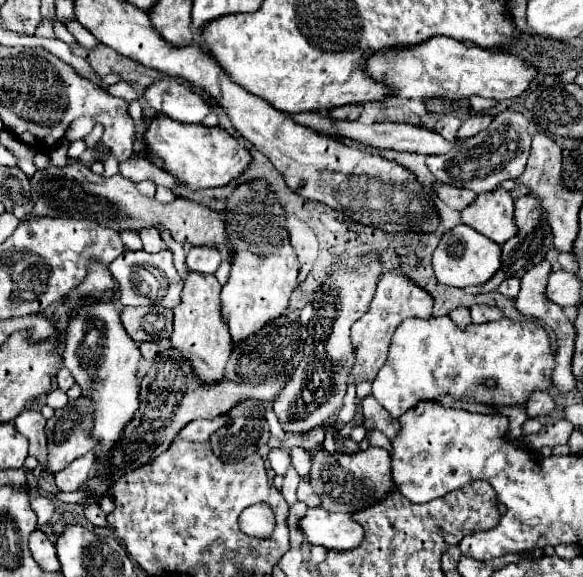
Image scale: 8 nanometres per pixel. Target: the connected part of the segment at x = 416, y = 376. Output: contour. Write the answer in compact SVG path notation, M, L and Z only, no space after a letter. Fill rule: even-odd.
M441 316L441 318L407 318L405 322L399 324L399 328L395 330L393 334L393 340L391 340L391 346L389 346L389 356L387 356L387 362L383 364L383 368L379 370L377 378L373 380L373 398L393 416L393 418L399 418L405 410L413 408L417 402L421 400L433 400L433 398L441 398L441 396L451 396L455 400L463 400L463 398L471 398L479 404L485 404L485 406L493 406L493 408L499 408L499 406L525 406L531 398L531 394L535 390L541 390L541 392L549 392L553 388L553 382L551 382L551 366L555 366L555 352L551 350L551 340L549 340L549 334L545 332L543 326L539 326L535 320L521 320L521 322L513 322L511 318L501 318L497 322L487 322L487 324L469 324L467 328L461 328L457 326L449 316ZM489 380L495 380L493 386L487 386Z

